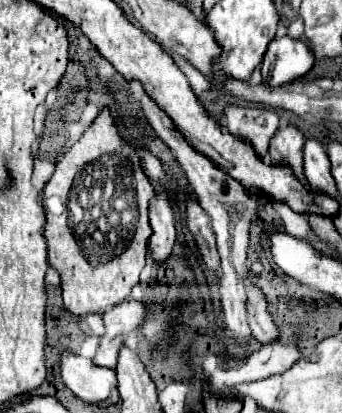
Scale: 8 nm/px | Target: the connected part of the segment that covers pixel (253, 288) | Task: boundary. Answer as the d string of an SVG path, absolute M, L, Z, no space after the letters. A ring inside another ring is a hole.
M247 282L245 292L247 292L245 306L247 306L247 320L249 320L251 336L259 344L271 344L271 342L281 340L279 328L273 322L273 316L267 308L267 300L265 300L261 288L255 282Z

